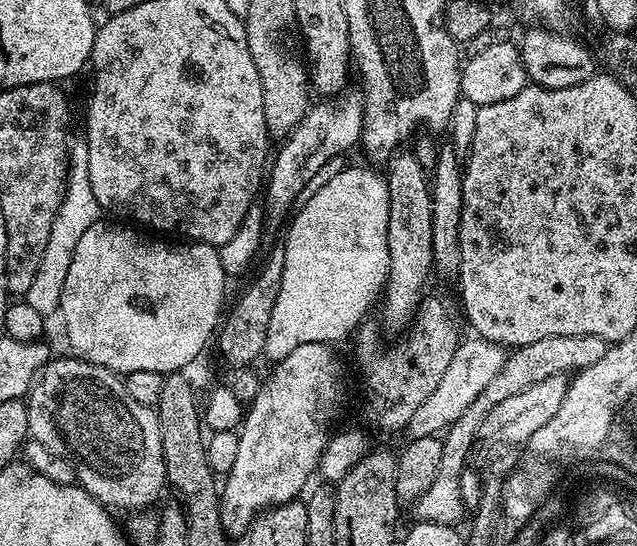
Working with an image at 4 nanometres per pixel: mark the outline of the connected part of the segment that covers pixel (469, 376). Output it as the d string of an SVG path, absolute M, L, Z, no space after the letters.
M477 337L463 338L454 351L452 365L448 365L444 377L440 377L440 385L436 385L436 390L424 401L424 405L420 405L412 415L408 428L409 438L419 439L438 435L450 428L456 421L456 417L460 417L460 413L464 413L468 405L472 405L472 401L480 397L480 393L484 393L488 381L492 381L492 377L500 373L507 356L507 348L498 343Z

